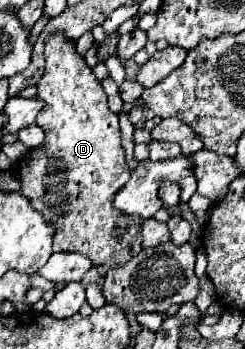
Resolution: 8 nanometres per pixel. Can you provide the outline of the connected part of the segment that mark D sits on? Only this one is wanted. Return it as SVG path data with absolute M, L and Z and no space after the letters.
M55 31L45 39L45 73L37 83L35 97L45 103L45 107L37 115L37 125L45 131L45 143L33 149L19 163L21 169L17 169L17 177L23 183L23 195L31 199L37 211L43 211L43 215L47 215L47 219L55 223L55 253L81 253L89 257L93 265L123 265L127 259L135 257L141 251L141 219L125 215L111 203L115 191L119 191L119 187L127 183L127 175L131 173L125 165L125 153L121 149L119 119L117 113L109 111L107 95L93 69L75 51L75 41L67 39L63 31Z

